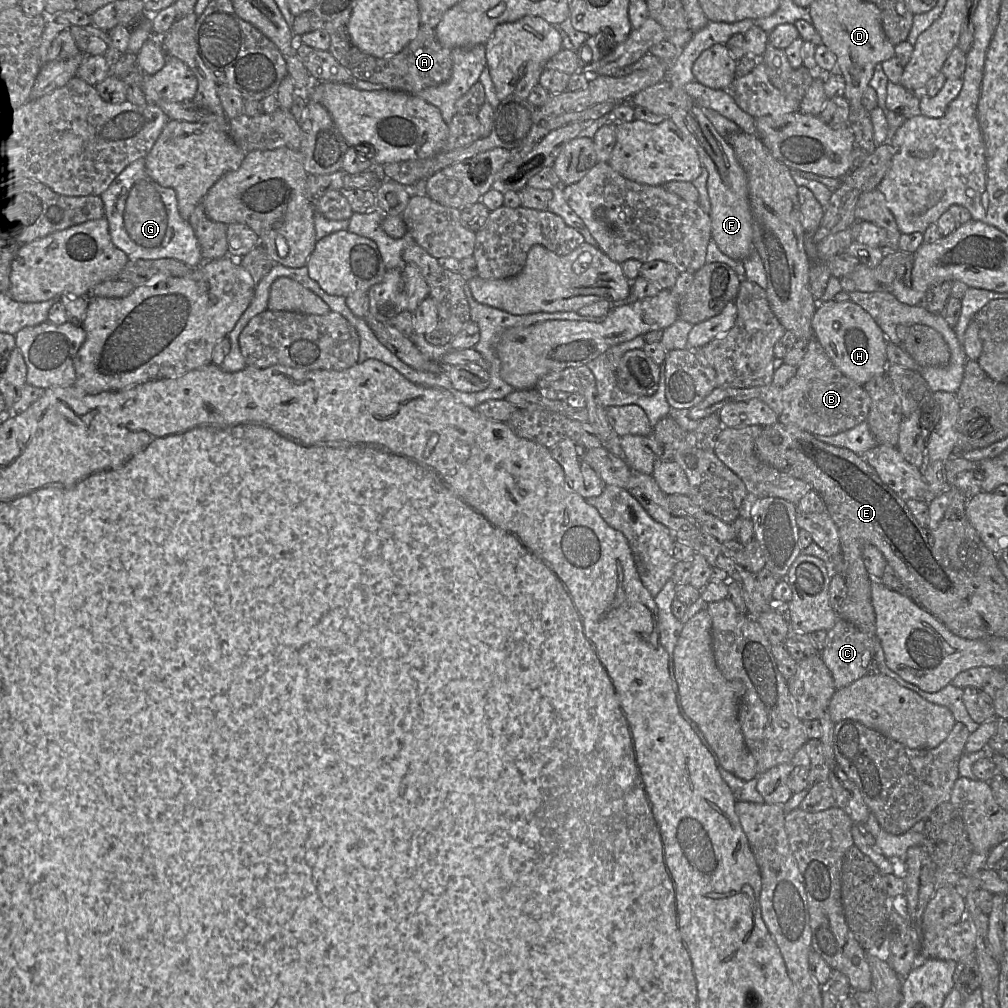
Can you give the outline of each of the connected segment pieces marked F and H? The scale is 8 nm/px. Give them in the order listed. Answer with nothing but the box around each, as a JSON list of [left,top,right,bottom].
[[669,105,755,261],[812,301,889,386]]

